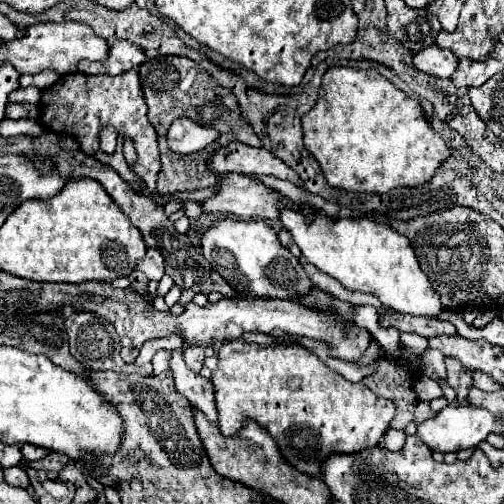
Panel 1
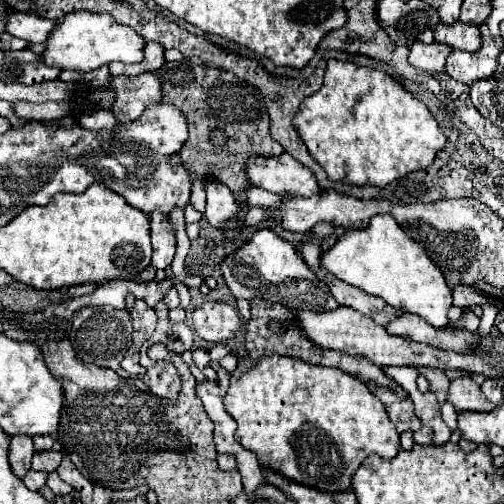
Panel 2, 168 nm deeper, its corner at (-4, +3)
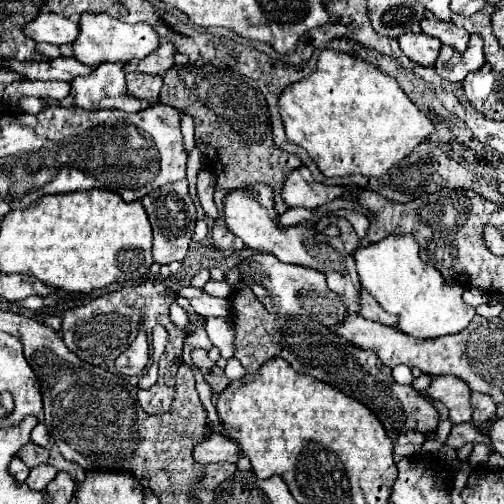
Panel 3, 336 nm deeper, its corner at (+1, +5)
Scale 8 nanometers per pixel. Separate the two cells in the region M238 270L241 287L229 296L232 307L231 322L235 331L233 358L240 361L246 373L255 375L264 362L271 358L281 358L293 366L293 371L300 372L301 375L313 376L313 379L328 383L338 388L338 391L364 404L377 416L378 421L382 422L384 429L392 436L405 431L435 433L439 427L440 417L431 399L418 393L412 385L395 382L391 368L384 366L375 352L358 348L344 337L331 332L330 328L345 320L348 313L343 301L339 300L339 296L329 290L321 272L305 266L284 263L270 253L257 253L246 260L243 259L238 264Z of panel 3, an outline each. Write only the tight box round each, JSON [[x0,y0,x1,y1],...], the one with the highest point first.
[[238,253,347,327],[229,283,439,436]]

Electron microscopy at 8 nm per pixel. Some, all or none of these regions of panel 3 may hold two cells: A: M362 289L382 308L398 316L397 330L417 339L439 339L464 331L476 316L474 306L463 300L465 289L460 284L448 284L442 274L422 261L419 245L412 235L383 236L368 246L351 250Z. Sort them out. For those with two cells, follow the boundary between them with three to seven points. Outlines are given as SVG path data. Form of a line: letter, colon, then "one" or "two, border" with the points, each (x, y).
A: one

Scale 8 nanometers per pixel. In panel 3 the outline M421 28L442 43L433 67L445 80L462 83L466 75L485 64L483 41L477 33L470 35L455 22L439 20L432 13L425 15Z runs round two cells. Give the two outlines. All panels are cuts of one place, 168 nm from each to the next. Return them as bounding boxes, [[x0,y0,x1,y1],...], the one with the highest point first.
[[421,13,471,52],[433,33,484,83]]

